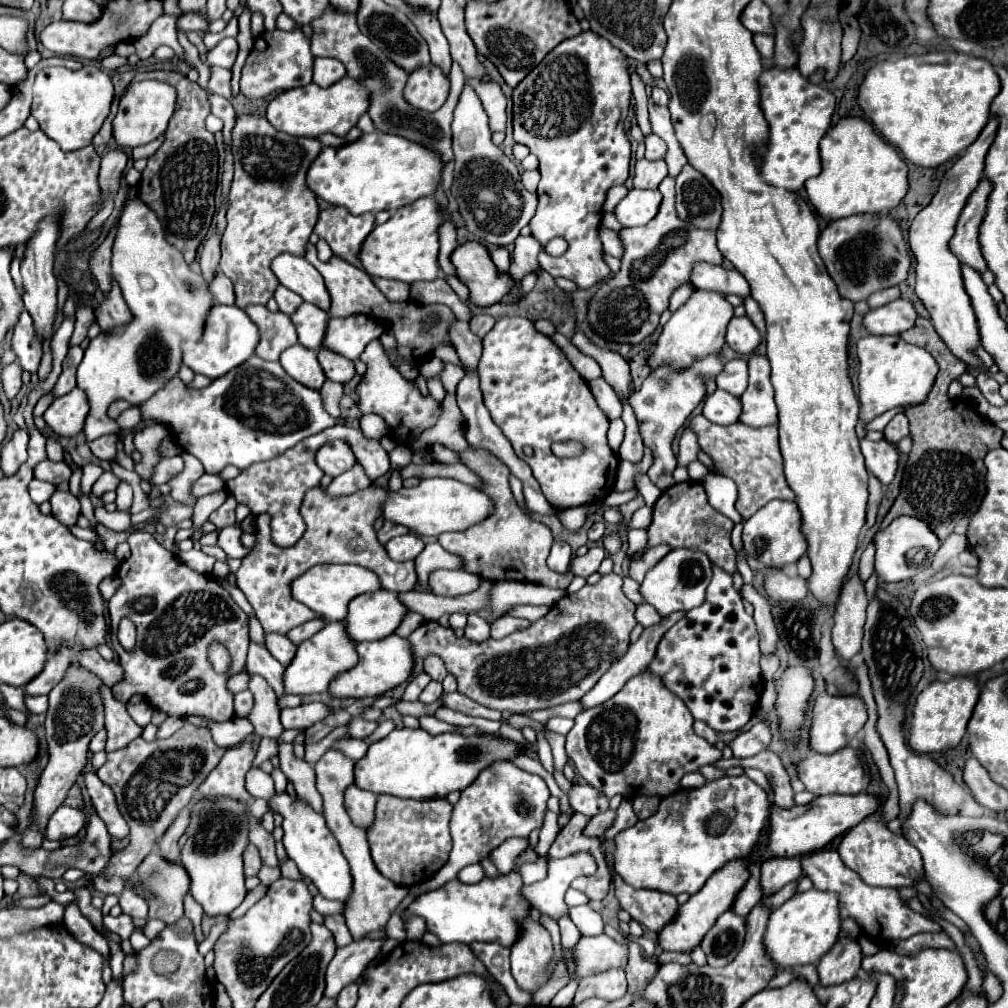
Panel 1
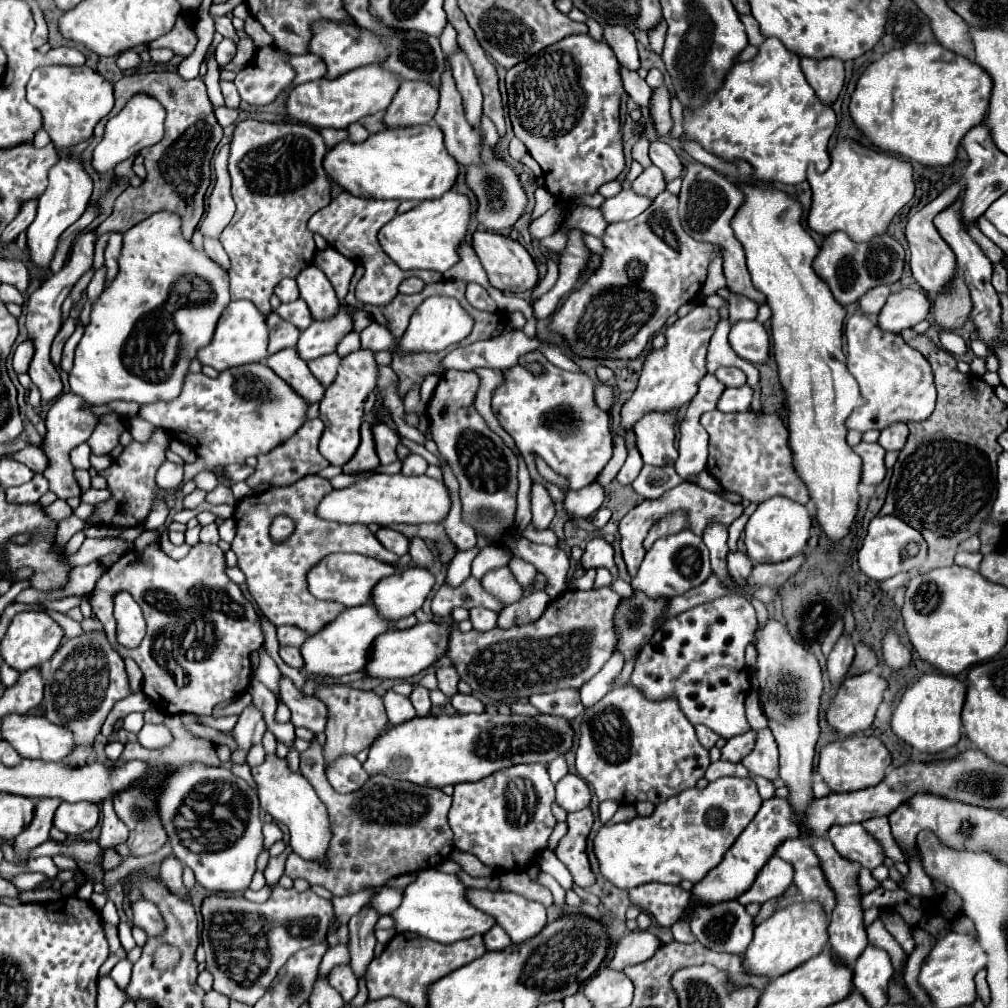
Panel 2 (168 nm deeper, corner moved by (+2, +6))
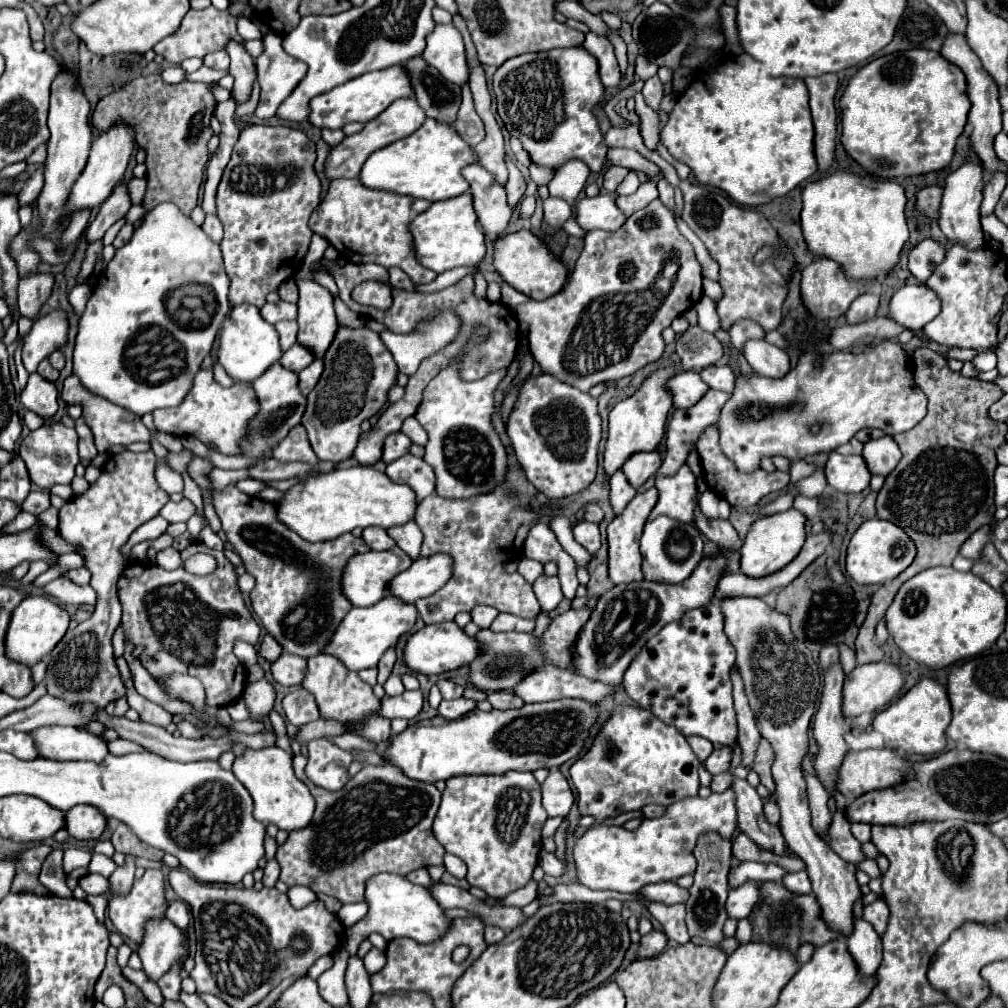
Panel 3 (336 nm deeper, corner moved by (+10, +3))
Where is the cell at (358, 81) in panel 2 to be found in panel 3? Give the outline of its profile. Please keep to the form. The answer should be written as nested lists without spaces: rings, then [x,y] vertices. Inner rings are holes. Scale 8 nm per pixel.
[[[405,64],[391,66],[377,72],[367,72],[359,78],[353,78],[325,94],[319,94],[311,100],[311,118],[309,122],[317,128],[341,128],[347,122],[369,122],[377,118],[391,102],[399,98],[413,98],[411,80],[407,76]]]

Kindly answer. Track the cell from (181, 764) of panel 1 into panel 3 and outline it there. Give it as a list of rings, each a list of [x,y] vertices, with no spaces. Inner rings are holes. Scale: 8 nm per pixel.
[[[123,822],[117,824],[111,842],[115,846],[117,852],[123,854],[133,854],[133,856],[141,856],[141,858],[149,858],[149,860],[163,860],[163,852],[157,848],[151,848],[147,844],[143,844]]]

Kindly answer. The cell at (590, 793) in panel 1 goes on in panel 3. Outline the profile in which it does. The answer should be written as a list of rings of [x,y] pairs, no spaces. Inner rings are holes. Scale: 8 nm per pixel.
[[[557,768],[549,770],[549,776],[541,784],[541,794],[543,794],[543,808],[547,810],[549,816],[565,818],[575,802],[567,778]]]

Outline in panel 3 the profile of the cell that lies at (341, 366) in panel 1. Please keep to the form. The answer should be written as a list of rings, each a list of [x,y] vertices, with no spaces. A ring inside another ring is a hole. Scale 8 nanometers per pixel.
[[[313,360],[313,364],[309,364],[307,368],[303,368],[297,374],[297,378],[299,378],[299,390],[301,390],[303,396],[307,396],[315,388],[321,372],[323,372],[323,362],[321,360]]]

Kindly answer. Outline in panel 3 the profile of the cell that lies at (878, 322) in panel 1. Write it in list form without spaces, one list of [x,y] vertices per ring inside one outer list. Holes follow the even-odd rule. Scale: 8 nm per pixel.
[[[925,284],[905,286],[891,298],[889,316],[899,324],[921,330],[939,314],[939,296]]]

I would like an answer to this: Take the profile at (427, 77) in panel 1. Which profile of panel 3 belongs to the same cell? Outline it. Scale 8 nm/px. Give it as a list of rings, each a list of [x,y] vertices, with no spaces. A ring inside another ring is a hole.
[[[405,98],[405,100],[395,100],[385,112],[381,112],[375,120],[367,122],[365,128],[357,134],[345,136],[343,142],[339,142],[337,146],[331,148],[327,162],[325,162],[325,176],[329,180],[337,180],[337,178],[357,178],[363,166],[363,160],[367,160],[367,154],[389,146],[391,142],[397,142],[409,134],[413,134],[423,122],[425,122],[425,112],[419,108],[415,98]]]

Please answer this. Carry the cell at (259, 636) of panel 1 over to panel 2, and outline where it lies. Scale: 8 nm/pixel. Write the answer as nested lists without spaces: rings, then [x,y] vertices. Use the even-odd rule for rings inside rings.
[[[261,647],[261,649],[259,649],[259,667],[255,669],[253,679],[255,679],[255,681],[261,681],[261,683],[267,685],[273,693],[277,693],[277,679],[279,679],[279,677],[281,677],[281,673],[279,673],[275,661],[269,657],[267,649]]]

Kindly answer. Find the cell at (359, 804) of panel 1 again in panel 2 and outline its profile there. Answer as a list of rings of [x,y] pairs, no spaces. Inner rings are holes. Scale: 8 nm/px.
[[[341,757],[327,767],[327,779],[337,793],[353,793],[361,789],[369,775],[355,757]]]

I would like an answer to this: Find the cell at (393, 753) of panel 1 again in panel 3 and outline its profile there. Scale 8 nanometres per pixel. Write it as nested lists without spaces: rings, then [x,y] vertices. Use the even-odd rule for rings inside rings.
[[[555,700],[525,704],[523,708],[515,710],[491,710],[491,712],[481,712],[475,708],[473,712],[457,720],[445,720],[441,716],[435,716],[431,720],[407,726],[405,732],[391,740],[387,748],[387,760],[401,768],[409,778],[431,784],[437,780],[449,780],[451,776],[459,774],[505,774],[509,770],[533,772],[537,768],[551,770],[559,768],[563,762],[575,758],[583,750],[585,740],[589,738],[597,718],[599,718],[597,702],[587,700]]]

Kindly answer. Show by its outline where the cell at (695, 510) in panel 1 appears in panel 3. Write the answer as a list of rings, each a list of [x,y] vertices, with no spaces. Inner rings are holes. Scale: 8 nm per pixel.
[[[649,488],[645,492],[639,492],[623,510],[621,516],[617,516],[609,526],[607,526],[607,540],[609,540],[609,580],[613,584],[627,584],[627,582],[639,582],[643,580],[643,570],[641,570],[641,553],[639,550],[639,540],[643,526],[657,502],[657,490]]]

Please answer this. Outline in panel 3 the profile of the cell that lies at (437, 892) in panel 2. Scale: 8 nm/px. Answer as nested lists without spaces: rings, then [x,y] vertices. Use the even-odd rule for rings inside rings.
[[[389,872],[379,874],[379,876],[371,876],[371,880],[367,880],[367,884],[365,884],[365,902],[369,906],[367,916],[345,930],[343,946],[351,956],[357,954],[359,944],[365,938],[369,938],[369,934],[373,934],[373,932],[381,934],[385,940],[405,936],[405,938],[413,938],[421,944],[427,944],[427,942],[433,942],[439,936],[443,936],[443,932],[451,924],[451,920],[445,918],[443,908],[439,904],[435,904],[435,900],[431,898],[427,888],[415,886],[407,878],[395,876],[395,874],[389,874]]]

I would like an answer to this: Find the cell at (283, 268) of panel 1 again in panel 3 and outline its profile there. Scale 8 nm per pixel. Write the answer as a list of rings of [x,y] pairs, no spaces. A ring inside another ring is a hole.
[[[299,280],[299,334],[297,342],[311,350],[315,358],[323,358],[335,332],[337,318],[333,296],[315,280]]]

